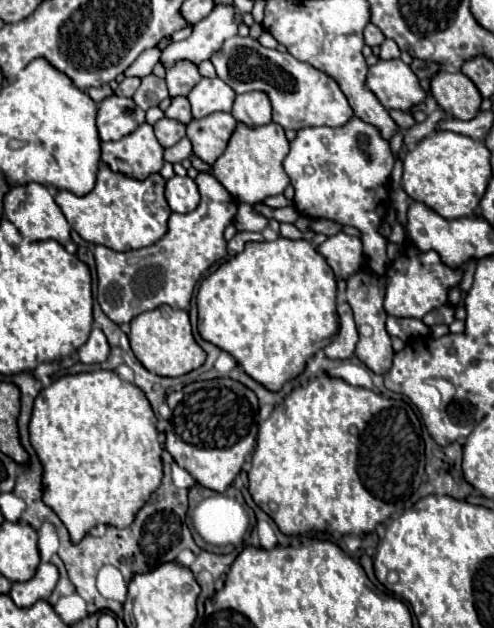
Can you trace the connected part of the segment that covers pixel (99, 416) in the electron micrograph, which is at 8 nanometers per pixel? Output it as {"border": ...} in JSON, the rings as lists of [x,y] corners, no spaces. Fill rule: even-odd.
{"border":[[[91,371],[63,375],[45,387],[33,405],[33,417],[29,423],[31,445],[37,451],[45,475],[43,475],[43,501],[59,515],[67,527],[71,541],[79,543],[89,529],[99,523],[113,527],[127,527],[135,519],[135,513],[143,507],[149,495],[161,483],[161,445],[157,441],[157,417],[141,389],[123,381],[115,371]]]}

